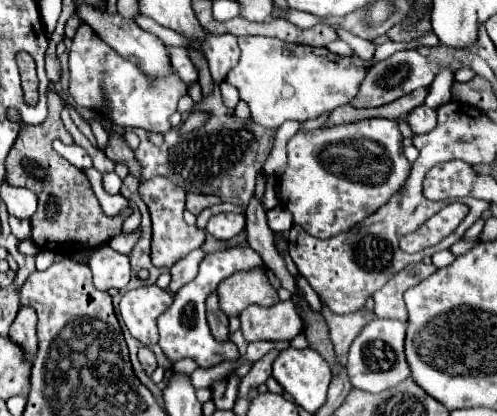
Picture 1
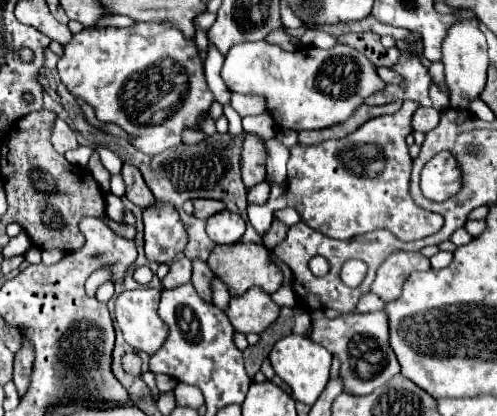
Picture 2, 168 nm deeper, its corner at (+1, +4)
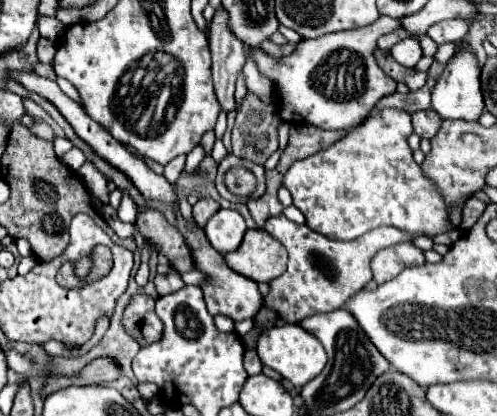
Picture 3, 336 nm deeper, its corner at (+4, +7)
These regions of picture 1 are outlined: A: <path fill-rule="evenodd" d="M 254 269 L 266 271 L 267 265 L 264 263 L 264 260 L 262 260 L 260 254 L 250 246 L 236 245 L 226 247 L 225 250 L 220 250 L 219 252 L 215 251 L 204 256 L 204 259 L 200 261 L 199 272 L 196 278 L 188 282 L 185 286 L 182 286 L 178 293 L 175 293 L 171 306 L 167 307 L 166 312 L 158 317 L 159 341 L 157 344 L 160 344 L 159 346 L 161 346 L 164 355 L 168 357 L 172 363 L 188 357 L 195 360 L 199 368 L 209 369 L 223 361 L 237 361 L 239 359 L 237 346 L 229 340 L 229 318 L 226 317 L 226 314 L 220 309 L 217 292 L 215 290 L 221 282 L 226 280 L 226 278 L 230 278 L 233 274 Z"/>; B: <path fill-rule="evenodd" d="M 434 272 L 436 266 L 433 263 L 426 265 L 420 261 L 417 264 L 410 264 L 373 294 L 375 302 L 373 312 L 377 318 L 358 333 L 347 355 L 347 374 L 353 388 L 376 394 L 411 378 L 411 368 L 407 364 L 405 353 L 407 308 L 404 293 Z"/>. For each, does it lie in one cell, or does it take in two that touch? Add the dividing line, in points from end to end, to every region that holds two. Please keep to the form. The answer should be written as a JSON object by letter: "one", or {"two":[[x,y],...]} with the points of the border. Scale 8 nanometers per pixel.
{"A":{"two":[[214,292],[205,300],[208,327],[211,334],[219,342],[229,340]]},"B":{"two":[[377,318],[394,318],[406,322]]}}

